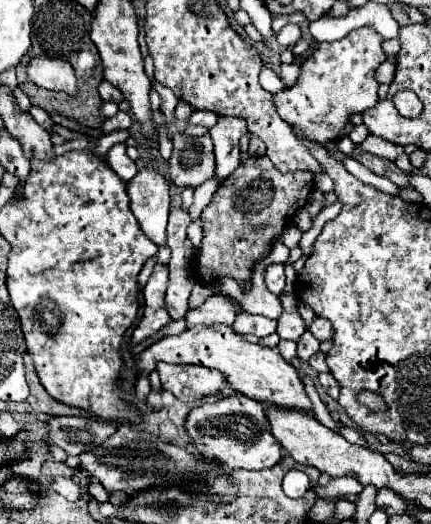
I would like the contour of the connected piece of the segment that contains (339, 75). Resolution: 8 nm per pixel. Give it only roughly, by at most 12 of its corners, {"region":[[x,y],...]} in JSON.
{"region":[[383,38],[323,42],[299,82],[273,96],[307,138],[337,140],[379,102]]}

